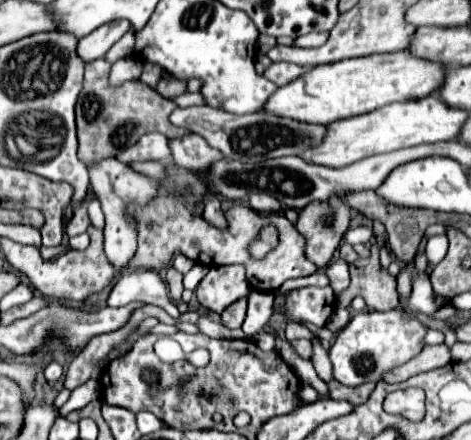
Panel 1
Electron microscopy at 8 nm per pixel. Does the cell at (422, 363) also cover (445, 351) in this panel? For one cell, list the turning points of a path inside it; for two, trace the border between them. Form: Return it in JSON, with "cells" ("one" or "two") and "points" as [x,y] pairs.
{"cells":"one","points":[[434,360]]}

